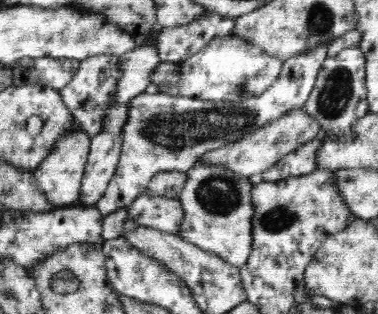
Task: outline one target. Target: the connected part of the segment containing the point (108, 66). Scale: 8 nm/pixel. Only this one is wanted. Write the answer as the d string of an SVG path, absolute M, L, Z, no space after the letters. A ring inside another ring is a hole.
M98 55L81 60L71 80L59 91L65 106L74 116L77 124L81 125L91 138L101 130L105 109L112 103L117 81L122 75L120 59L111 55Z

